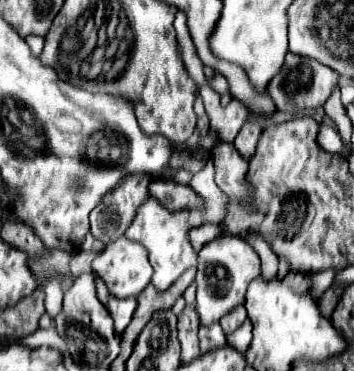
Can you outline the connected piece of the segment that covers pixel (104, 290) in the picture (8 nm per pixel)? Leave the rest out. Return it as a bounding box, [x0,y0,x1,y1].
[92,273,136,333]

